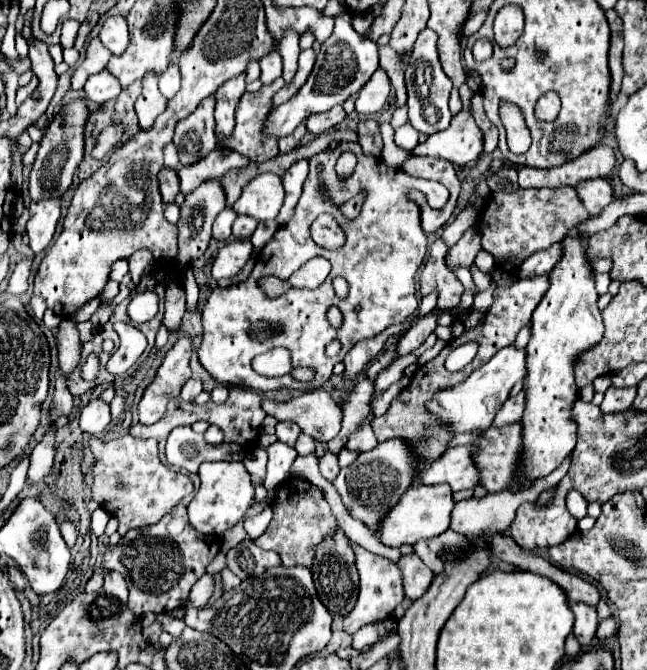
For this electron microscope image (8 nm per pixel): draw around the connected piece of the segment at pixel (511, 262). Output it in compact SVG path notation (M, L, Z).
M574 187L518 189L514 193L492 193L488 197L486 207L484 207L484 219L480 221L482 247L496 257L496 263L502 265L504 271L514 271L526 257L530 257L532 253L548 249L550 245L558 243L560 237L564 237L564 233L570 233L572 229L576 229L588 217L590 215L584 209L580 197L576 197Z

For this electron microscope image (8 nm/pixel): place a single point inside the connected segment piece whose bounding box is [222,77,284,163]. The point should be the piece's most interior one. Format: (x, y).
(253, 109)

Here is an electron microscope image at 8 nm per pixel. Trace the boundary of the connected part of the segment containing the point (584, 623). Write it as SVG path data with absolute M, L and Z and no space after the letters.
M574 603L572 605L572 611L576 615L576 621L574 621L574 637L578 639L578 643L582 645L582 651L588 651L590 645L594 643L594 637L596 637L596 627L598 627L598 615L592 607L588 605L580 605L580 603Z

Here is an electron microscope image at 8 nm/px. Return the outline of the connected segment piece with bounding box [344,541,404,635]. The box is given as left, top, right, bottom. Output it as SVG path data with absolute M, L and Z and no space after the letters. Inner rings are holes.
M350 541L350 547L356 555L356 569L360 573L360 595L354 611L344 619L344 631L346 633L356 633L360 627L376 621L386 621L386 619L396 619L394 611L396 607L404 601L404 587L402 587L402 573L396 563L392 563L386 557L374 555L366 549L362 549L358 543Z

